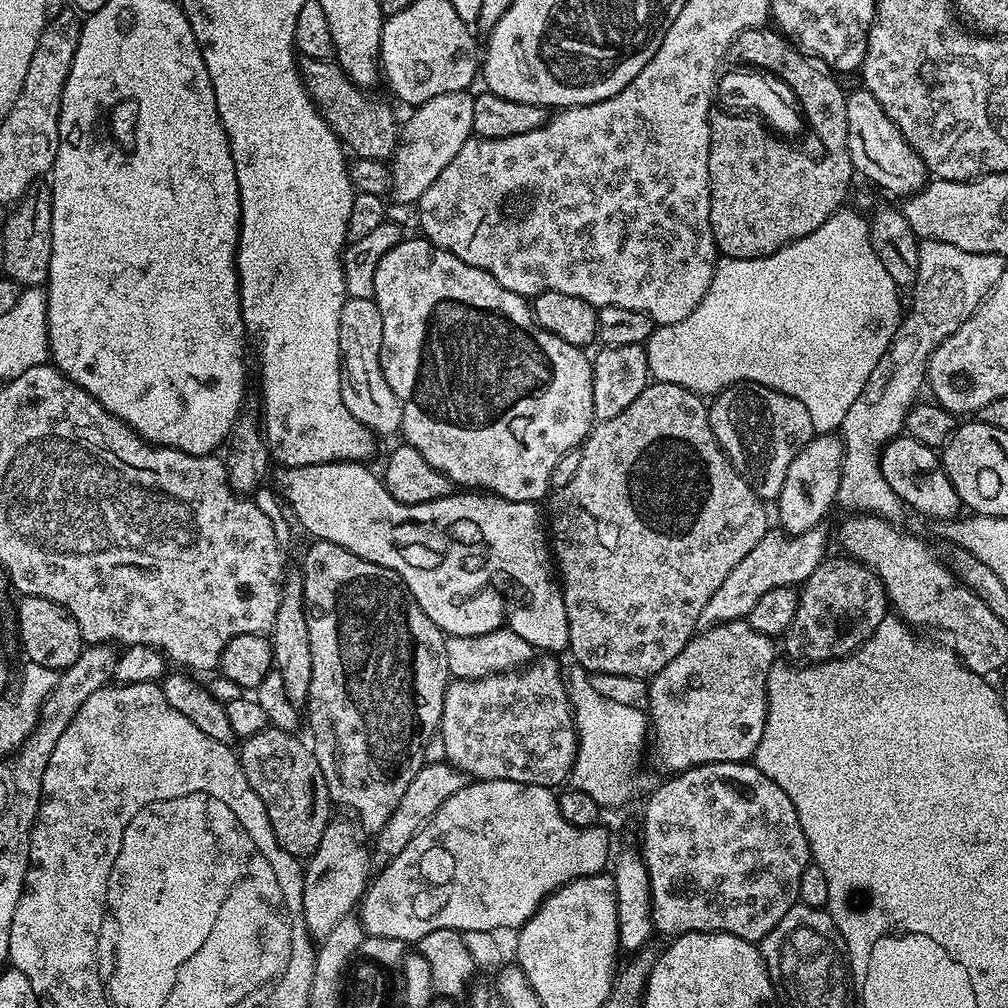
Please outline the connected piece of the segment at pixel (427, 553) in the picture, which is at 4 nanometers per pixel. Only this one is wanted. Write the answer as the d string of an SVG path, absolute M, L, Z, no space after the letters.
M335 460L325 464L307 464L297 468L277 467L276 484L284 491L284 496L288 499L288 504L292 507L294 515L300 519L300 524L316 540L325 540L334 542L350 554L358 554L358 558L366 558L366 562L374 562L378 566L386 566L386 570L394 570L400 575L400 581L408 588L408 593L426 610L426 618L434 622L444 631L445 637L450 636L481 636L490 634L499 628L509 628L518 638L526 638L526 642L532 644L533 649L543 650L548 654L560 654L568 648L568 623L566 622L566 602L564 601L564 589L560 587L557 573L554 571L553 561L550 559L550 544L546 539L546 528L540 525L540 512L535 503L514 502L513 500L504 500L500 496L491 494L481 494L476 490L464 490L459 494L453 494L435 500L434 502L422 502L421 504L403 504L398 502L386 490L383 479L376 476L368 469L369 465L355 460Z

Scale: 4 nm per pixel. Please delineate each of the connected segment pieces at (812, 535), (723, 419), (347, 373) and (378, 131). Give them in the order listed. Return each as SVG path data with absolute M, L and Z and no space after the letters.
M824 526L811 528L809 532L797 536L787 536L776 530L769 531L768 535L762 538L762 542L758 542L758 546L754 546L754 550L750 550L750 554L746 554L746 558L742 558L742 562L738 562L738 566L734 566L730 574L726 574L726 582L722 582L722 586L714 590L710 602L706 602L702 614L698 614L697 629L703 630L716 624L747 618L750 610L754 610L758 598L766 594L766 590L803 584L804 580L810 578L810 574L814 574L814 570L818 570L818 566L824 563L829 555L827 552L828 532Z
M732 384L729 388L723 388L711 397L708 417L714 438L734 470L738 470L738 474L751 486L754 494L758 494L765 502L775 501L779 497L782 482L786 482L786 470L790 470L790 462L794 462L796 455L812 441L814 435L810 414L806 411L806 406L798 402L798 398L790 398L761 384Z
M349 298L342 306L342 318L338 322L338 342L340 343L340 362L342 365L342 402L346 402L346 410L362 422L377 437L397 435L402 422L402 406L390 390L390 382L386 382L386 374L382 370L380 355L382 354L382 310L378 310L375 299Z
M303 59L300 69L312 101L324 121L357 159L381 162L391 159L400 141L400 120L386 103L370 97L372 95L357 86L334 60Z

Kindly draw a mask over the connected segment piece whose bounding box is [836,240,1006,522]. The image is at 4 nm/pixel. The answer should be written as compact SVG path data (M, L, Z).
M920 240L918 278L910 292L912 305L907 305L886 354L874 366L870 382L858 394L838 430L844 444L844 461L836 498L841 505L852 508L848 510L893 522L903 518L906 505L890 490L890 482L886 482L880 469L880 453L889 440L904 432L904 419L917 399L920 384L922 388L925 383L932 351L976 312L1005 266L1002 256L967 252L941 240Z

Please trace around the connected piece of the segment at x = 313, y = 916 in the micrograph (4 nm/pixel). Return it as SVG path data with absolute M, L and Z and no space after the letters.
M333 819L318 842L318 850L307 857L303 869L302 912L313 941L319 942L342 922L342 918L353 915L354 909L364 898L370 883L370 848L364 845L365 833L358 827L355 819Z

